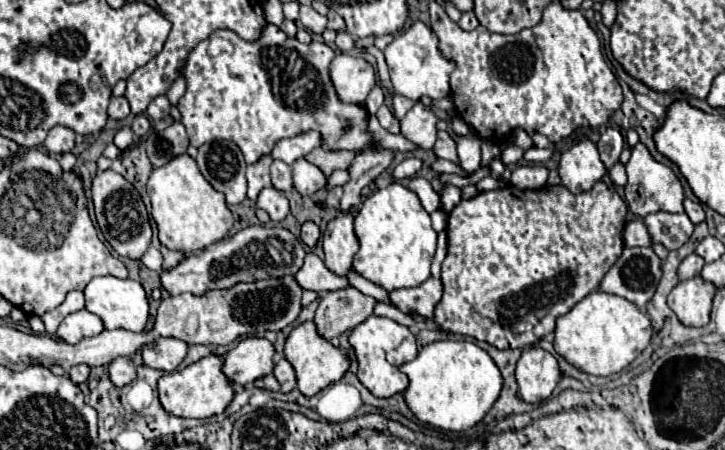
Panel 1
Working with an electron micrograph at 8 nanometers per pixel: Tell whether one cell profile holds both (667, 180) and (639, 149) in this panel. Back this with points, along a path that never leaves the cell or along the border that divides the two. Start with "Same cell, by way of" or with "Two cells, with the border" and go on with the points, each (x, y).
Same cell, by way of (663, 173)

